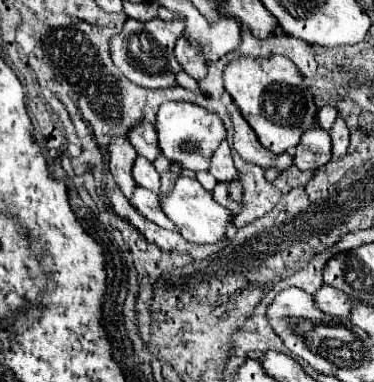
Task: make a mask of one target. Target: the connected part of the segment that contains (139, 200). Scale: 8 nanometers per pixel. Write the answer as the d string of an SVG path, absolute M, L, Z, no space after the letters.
M136 185L134 191L132 191L132 197L130 197L130 203L132 207L142 213L148 221L164 227L164 229L176 229L176 225L172 225L172 221L168 221L168 217L164 215L164 211L160 209L160 205L156 205L156 193Z

